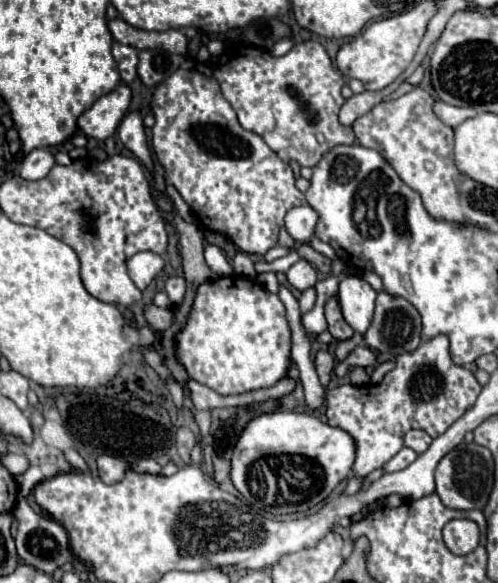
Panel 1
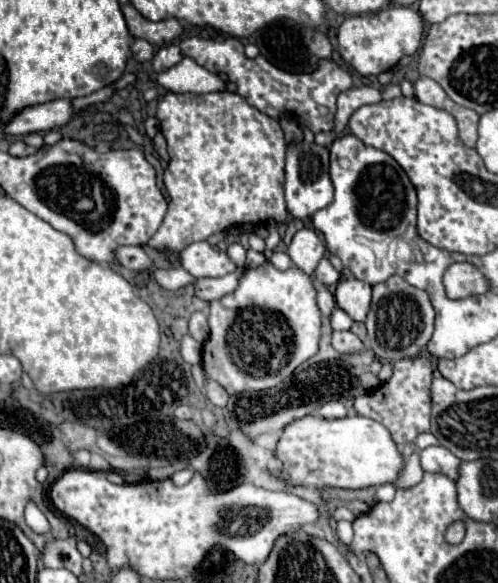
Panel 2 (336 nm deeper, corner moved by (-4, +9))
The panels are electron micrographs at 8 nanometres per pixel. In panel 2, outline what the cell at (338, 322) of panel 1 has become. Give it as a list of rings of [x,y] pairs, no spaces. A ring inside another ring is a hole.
[[[339,307],[333,309],[333,313],[331,313],[333,331],[347,331],[351,327],[351,323],[353,323],[353,319],[343,309],[339,309]]]

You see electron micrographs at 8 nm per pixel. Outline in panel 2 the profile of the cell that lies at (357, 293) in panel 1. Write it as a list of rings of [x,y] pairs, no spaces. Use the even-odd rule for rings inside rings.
[[[355,277],[341,279],[335,291],[335,299],[337,299],[337,305],[353,321],[365,321],[371,305],[371,287]]]

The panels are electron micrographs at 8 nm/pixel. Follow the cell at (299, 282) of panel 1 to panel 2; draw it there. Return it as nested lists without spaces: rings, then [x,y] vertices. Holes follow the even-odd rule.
[[[305,227],[295,233],[291,245],[287,247],[287,255],[291,257],[295,267],[299,267],[307,275],[313,275],[315,267],[325,255],[325,245],[313,229]]]

